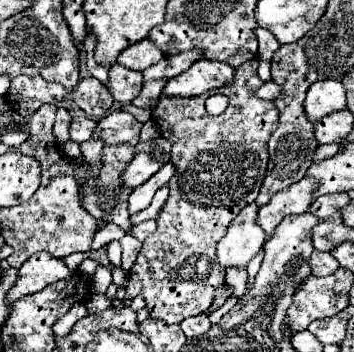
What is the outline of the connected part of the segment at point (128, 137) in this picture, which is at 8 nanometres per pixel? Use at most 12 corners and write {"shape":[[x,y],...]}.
{"shape":[[126,111],[96,123],[92,139],[106,147],[138,143],[142,123]]}

